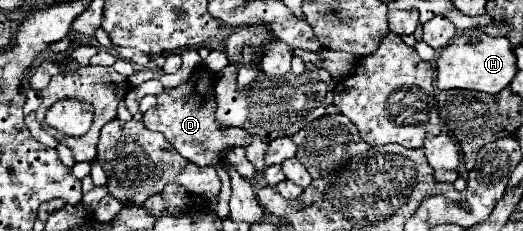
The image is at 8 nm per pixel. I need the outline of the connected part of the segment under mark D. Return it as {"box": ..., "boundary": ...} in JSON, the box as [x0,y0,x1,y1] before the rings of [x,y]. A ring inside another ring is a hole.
{"box":[143,66,267,172],"boundary":[[[203,66],[195,68],[195,72],[183,84],[179,84],[177,88],[165,88],[161,94],[157,94],[157,104],[143,114],[145,128],[161,132],[175,146],[175,150],[179,150],[181,156],[185,156],[197,166],[215,166],[221,162],[225,150],[241,146],[247,150],[249,162],[261,172],[265,168],[263,156],[265,156],[267,140],[259,136],[251,136],[243,128],[221,128],[217,124],[215,120],[217,100],[211,94],[215,82],[217,82],[215,72]]]}

